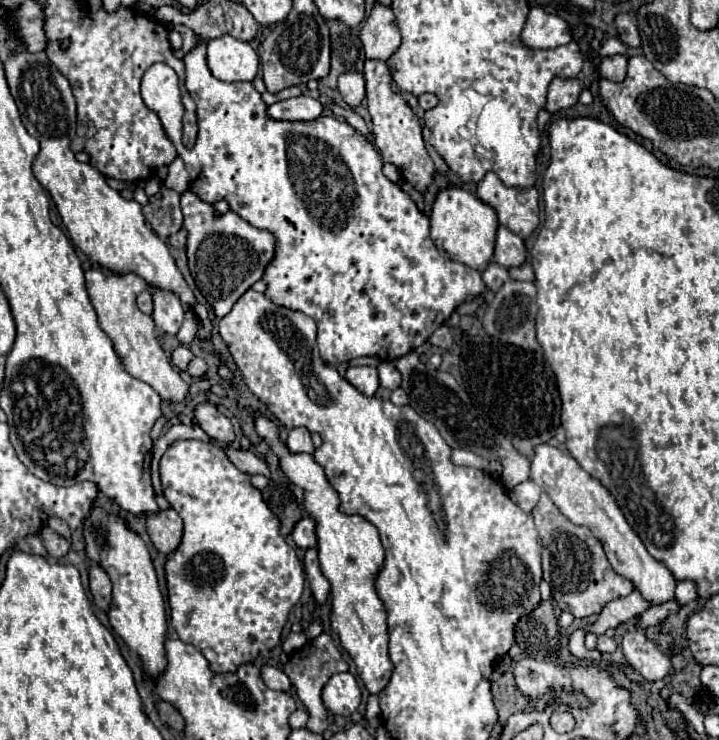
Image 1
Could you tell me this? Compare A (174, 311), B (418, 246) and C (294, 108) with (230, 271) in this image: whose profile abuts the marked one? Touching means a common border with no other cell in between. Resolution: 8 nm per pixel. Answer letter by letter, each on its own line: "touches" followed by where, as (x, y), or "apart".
A: apart
B: touches (259, 228)
C: apart

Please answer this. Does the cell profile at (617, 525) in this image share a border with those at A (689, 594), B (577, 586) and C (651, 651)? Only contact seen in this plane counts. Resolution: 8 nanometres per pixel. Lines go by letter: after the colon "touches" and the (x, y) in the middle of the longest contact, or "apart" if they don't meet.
A: touches (675, 589)
B: touches (593, 536)
C: apart

